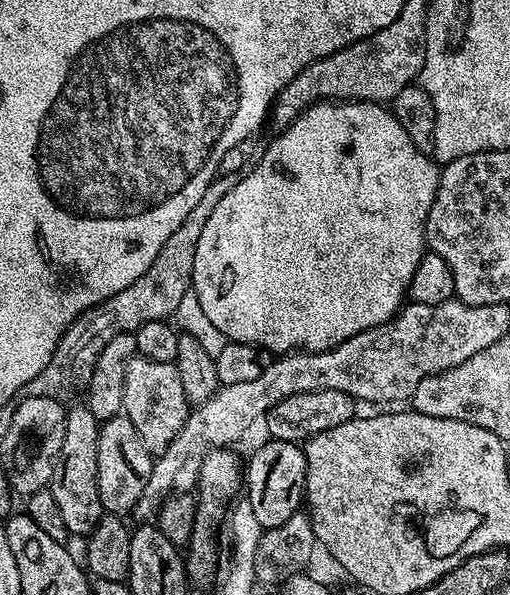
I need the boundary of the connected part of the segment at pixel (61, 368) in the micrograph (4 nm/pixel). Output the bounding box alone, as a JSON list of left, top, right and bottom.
[23,176,232,400]

